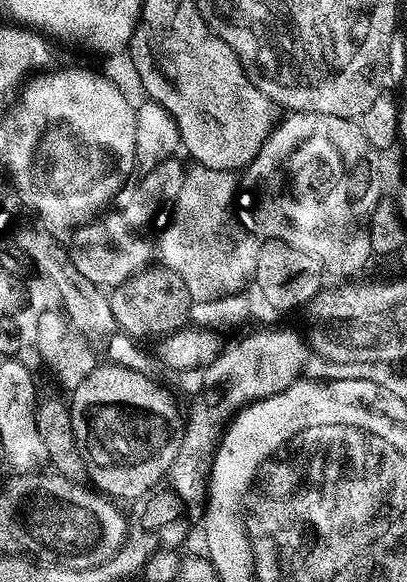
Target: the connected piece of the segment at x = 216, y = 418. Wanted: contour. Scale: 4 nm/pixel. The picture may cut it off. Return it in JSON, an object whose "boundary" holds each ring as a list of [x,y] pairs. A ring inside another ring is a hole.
{"boundary":[[[261,328],[227,345],[209,364],[213,385],[194,398],[189,414],[187,410],[179,446],[179,462],[185,464],[185,474],[193,470],[197,478],[209,480],[213,454],[225,424],[245,405],[279,394],[302,379],[310,355],[310,341],[308,344],[293,328]]]}

